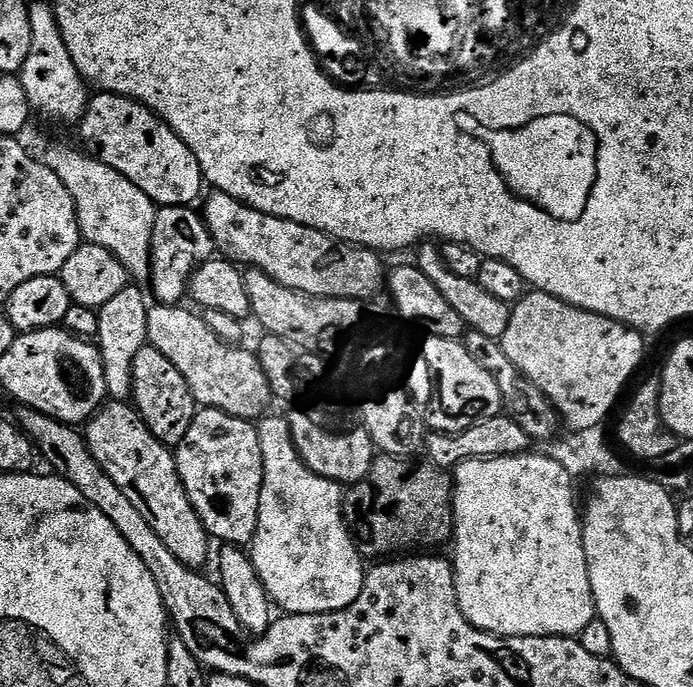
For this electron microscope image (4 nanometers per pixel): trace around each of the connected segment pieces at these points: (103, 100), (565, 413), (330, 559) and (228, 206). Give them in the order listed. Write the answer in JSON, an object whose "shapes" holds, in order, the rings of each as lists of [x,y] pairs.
{"shapes":[[[[100,92],[93,95],[84,111],[84,118],[78,125],[83,147],[106,166],[118,170],[142,194],[151,198],[157,206],[195,205],[206,188],[198,158],[182,142],[182,138],[164,119],[150,111],[138,100],[120,96],[116,92]]],[[[529,291],[521,300],[515,301],[511,309],[510,326],[506,326],[502,341],[510,362],[514,362],[520,375],[542,390],[545,398],[556,407],[561,421],[567,427],[569,424],[573,433],[601,427],[644,356],[645,337],[635,328],[627,328],[616,320],[575,308],[545,292]]],[[[268,414],[259,421],[258,442],[262,442],[262,494],[258,506],[256,537],[250,545],[250,555],[273,605],[288,614],[322,614],[349,608],[362,594],[366,564],[352,539],[348,521],[344,518],[345,489],[332,480],[314,474],[298,454],[290,426],[283,415]]],[[[215,190],[207,193],[203,201],[202,215],[210,230],[212,240],[216,243],[216,252],[237,265],[248,268],[260,268],[274,282],[286,286],[295,292],[307,296],[322,296],[326,300],[359,300],[371,301],[376,291],[383,289],[386,284],[386,267],[381,253],[371,248],[358,248],[354,244],[342,244],[327,236],[324,232],[314,230],[310,226],[302,226],[298,222],[290,222],[286,218],[268,216],[244,204],[238,198],[230,198],[230,194]]]]}

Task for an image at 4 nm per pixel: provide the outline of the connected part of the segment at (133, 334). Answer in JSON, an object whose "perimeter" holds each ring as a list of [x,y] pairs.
{"perimeter":[[[136,286],[124,288],[106,306],[98,309],[100,316],[96,320],[96,336],[100,357],[106,370],[108,394],[113,401],[128,402],[132,400],[132,371],[138,350],[148,344],[148,310],[149,301],[144,301],[144,296]]]}

